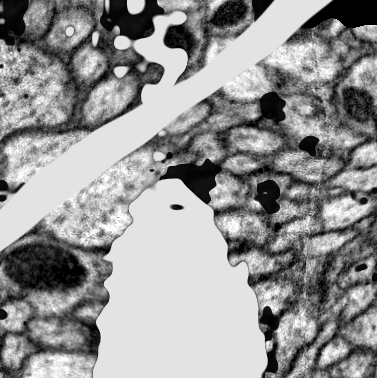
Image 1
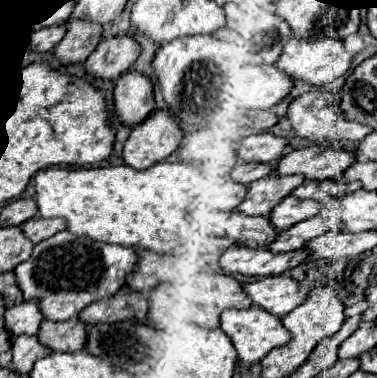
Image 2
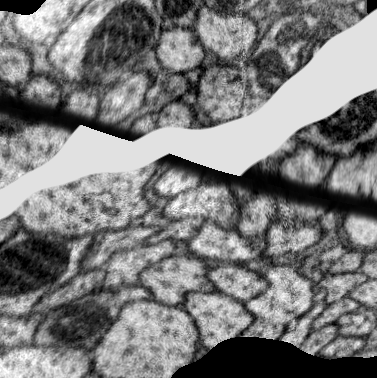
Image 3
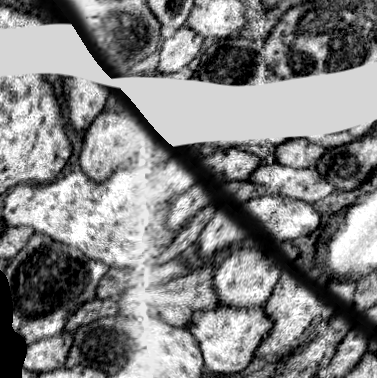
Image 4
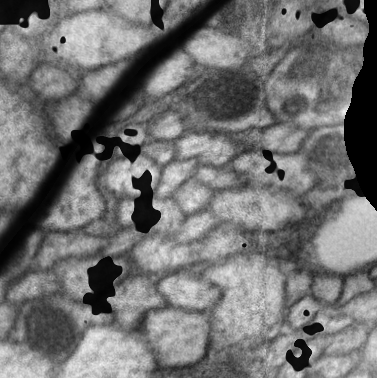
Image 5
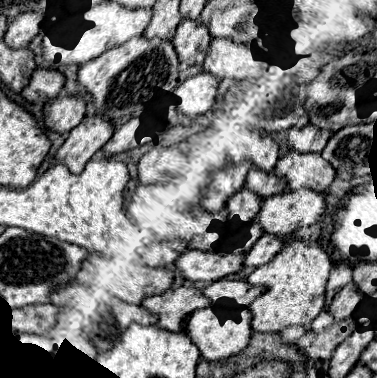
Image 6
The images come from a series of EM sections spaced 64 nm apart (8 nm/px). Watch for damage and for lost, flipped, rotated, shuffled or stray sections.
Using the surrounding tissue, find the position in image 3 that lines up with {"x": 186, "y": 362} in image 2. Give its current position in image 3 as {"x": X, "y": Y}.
{"x": 157, "y": 336}

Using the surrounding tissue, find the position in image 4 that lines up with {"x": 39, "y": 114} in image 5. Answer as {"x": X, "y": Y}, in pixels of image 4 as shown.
{"x": 49, "y": 100}

